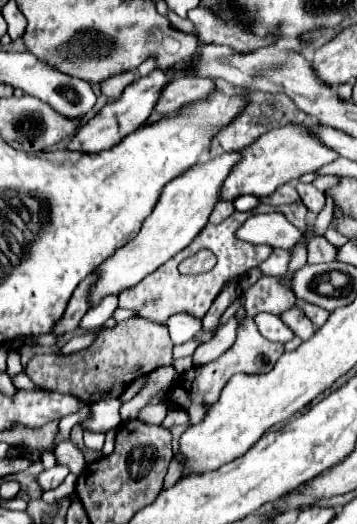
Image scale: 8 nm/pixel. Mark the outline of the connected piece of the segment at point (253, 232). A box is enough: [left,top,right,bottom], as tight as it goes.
[235,212,301,248]

